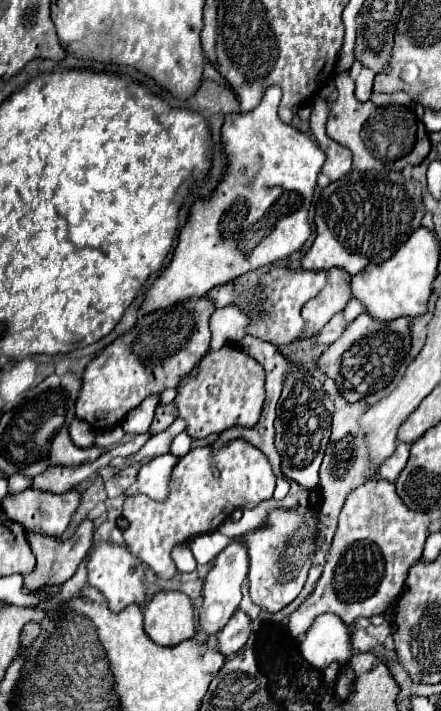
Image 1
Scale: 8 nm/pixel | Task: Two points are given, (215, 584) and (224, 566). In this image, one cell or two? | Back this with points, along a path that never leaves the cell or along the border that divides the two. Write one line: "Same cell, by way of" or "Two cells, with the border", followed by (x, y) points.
Same cell, by way of (222, 575)

